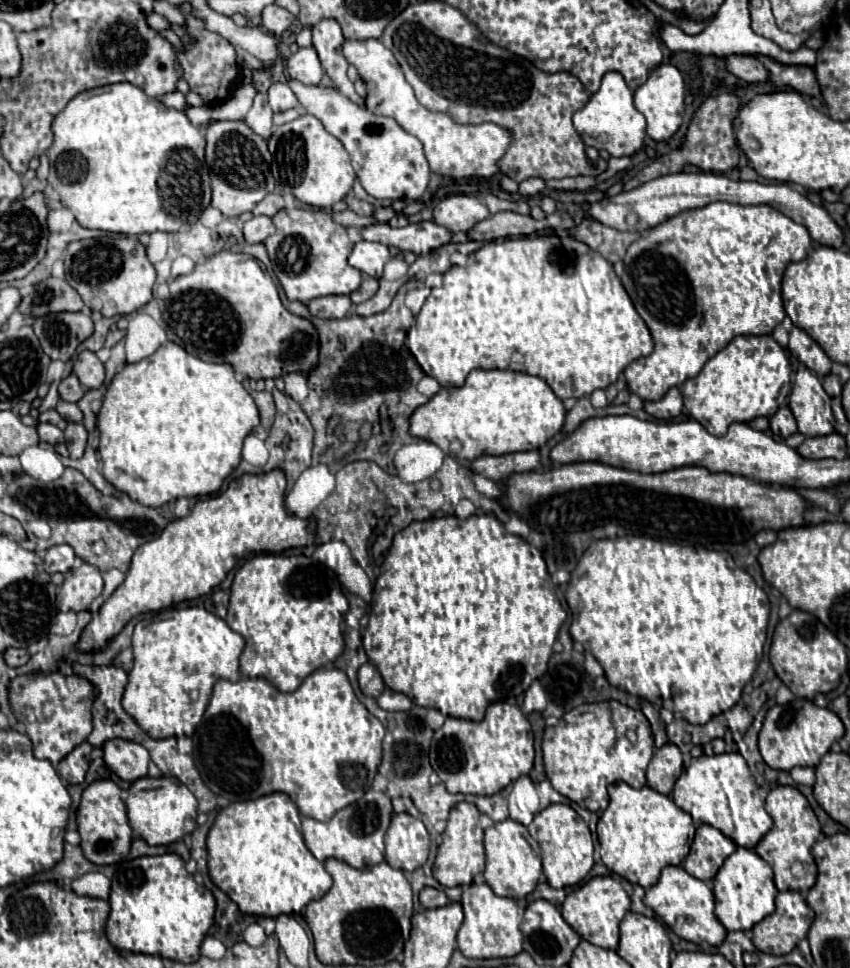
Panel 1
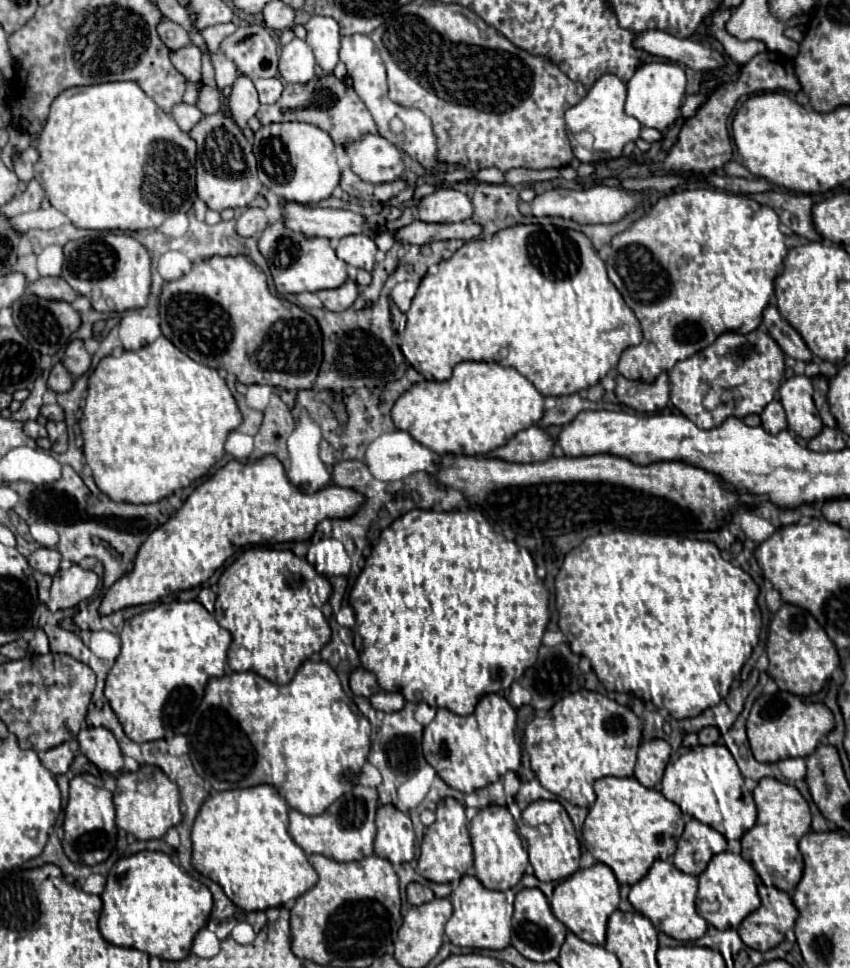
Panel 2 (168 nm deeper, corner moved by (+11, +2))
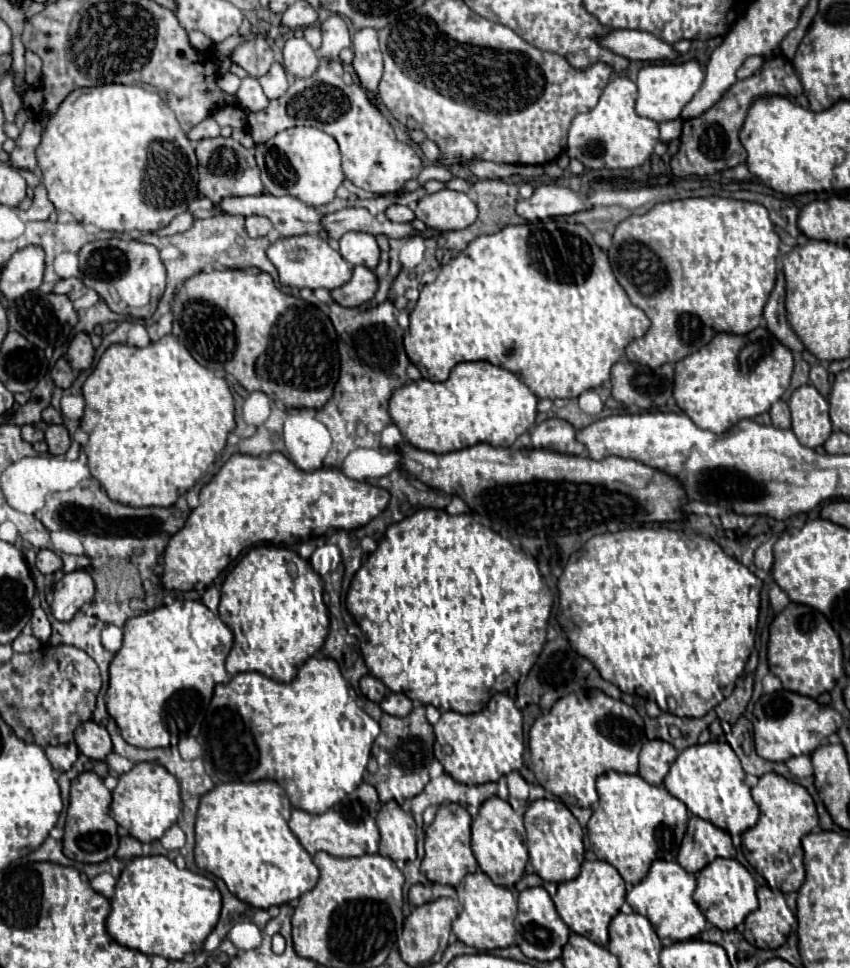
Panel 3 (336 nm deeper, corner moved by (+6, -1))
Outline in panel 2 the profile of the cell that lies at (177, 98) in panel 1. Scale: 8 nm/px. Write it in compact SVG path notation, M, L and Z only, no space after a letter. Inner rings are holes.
M187 103L173 107L171 115L173 115L173 119L177 121L177 125L183 133L189 133L197 125L197 121L203 119L203 113L195 105L187 105Z

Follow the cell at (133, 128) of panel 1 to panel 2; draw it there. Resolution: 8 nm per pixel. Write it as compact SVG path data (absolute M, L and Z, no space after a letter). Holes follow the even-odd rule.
M121 81L121 83L101 83L101 85L91 85L91 87L71 87L65 89L51 105L51 113L47 117L47 123L39 135L37 143L39 151L39 161L35 163L35 171L41 175L43 189L47 193L47 199L51 205L65 213L75 227L81 229L123 229L123 231L141 231L141 229L157 229L161 223L173 215L173 213L187 213L193 207L193 201L197 197L195 193L195 143L193 139L183 133L175 119L167 113L163 113L157 103L153 103L151 97L143 93L143 89L133 83L133 81Z

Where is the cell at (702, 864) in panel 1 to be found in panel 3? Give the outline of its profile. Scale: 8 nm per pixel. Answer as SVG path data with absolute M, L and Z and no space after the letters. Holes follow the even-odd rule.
M692 816L678 852L678 864L690 874L698 874L718 856L722 858L736 856L736 848L732 844L730 834L702 818Z

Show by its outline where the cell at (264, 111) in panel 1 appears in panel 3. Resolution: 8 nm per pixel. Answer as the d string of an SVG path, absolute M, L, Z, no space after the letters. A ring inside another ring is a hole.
M244 78L240 90L234 94L236 106L242 108L244 112L260 112L268 106L268 98L262 92L262 86L256 78Z

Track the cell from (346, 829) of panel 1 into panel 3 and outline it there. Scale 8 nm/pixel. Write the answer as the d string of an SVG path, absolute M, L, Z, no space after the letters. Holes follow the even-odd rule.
M360 784L350 796L346 796L340 804L336 804L324 814L308 814L304 810L294 808L288 824L310 856L314 856L316 852L328 852L336 858L354 858L378 852L378 842L380 842L380 832L376 826L378 810L380 810L380 800L374 786Z

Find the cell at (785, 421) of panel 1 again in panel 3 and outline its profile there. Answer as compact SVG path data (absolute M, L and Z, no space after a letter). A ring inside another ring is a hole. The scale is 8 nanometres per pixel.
M778 400L772 408L770 408L770 418L772 418L772 426L778 428L790 428L790 408L786 402Z

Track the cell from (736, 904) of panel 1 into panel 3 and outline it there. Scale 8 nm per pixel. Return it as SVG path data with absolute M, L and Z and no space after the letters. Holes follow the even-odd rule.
M716 858L712 864L708 864L704 870L696 874L698 888L694 892L696 904L702 908L706 914L708 922L712 922L720 930L734 930L738 928L746 914L754 912L758 908L758 898L756 898L756 880L754 876L734 858Z

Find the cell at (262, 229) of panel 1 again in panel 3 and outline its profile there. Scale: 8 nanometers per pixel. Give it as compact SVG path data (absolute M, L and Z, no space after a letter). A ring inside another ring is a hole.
M248 216L246 218L246 232L250 238L262 238L272 230L272 222L264 216Z

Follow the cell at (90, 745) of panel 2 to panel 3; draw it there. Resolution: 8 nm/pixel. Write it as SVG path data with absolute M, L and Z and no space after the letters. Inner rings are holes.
M88 720L86 724L82 724L78 730L76 730L76 746L78 750L92 758L92 760L106 760L108 754L112 754L114 746L112 746L112 740L110 740L110 734L106 732L104 726L98 726L96 722Z

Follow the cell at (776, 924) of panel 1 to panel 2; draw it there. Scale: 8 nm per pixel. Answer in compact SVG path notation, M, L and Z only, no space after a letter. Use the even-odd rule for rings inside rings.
M759 885L759 897L761 907L743 919L739 937L751 949L769 951L785 939L787 929L795 925L799 913L789 895L777 887Z

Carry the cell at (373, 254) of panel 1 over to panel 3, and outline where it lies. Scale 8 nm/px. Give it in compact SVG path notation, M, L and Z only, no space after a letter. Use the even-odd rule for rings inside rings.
M346 232L340 238L340 254L352 266L366 266L374 270L380 260L380 248L372 234L364 232Z

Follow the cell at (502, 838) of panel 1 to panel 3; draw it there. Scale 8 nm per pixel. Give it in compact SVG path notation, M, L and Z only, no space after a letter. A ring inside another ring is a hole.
M498 796L488 798L482 806L478 816L472 820L472 852L478 860L480 870L496 884L512 888L524 876L528 864L528 850L524 844L524 824L522 816L518 816L506 800Z

